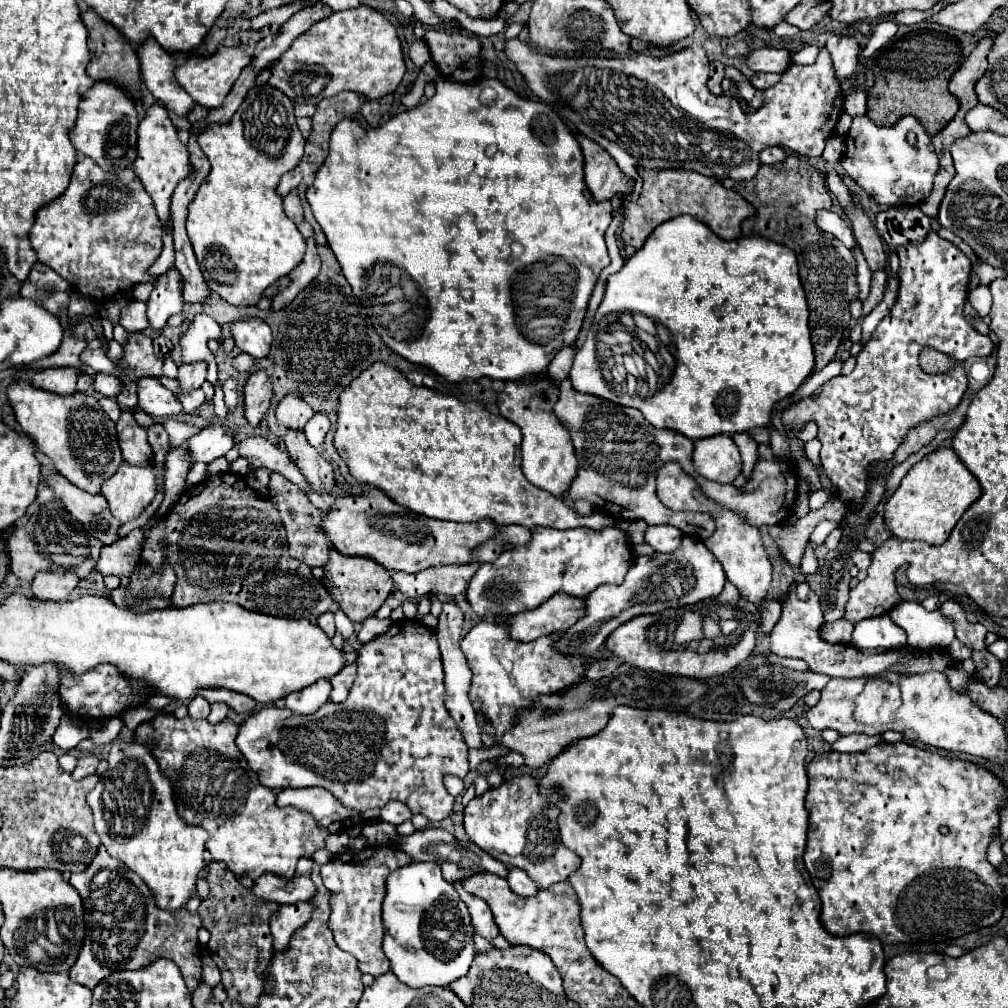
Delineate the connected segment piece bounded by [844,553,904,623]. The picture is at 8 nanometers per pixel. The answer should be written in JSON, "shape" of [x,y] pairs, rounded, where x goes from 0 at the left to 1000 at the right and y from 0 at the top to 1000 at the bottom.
{"shape":[[[871,549],[871,555],[865,555],[863,563],[861,563],[861,572],[857,576],[853,576],[845,586],[843,586],[843,594],[839,600],[839,614],[845,618],[851,618],[855,614],[861,612],[871,612],[871,610],[879,610],[887,600],[895,598],[891,586],[889,586],[889,564],[895,563],[895,555],[887,553],[889,549]]]}

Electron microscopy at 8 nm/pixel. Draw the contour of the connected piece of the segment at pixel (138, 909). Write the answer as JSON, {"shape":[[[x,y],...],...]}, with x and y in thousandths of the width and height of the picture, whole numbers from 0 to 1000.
{"shape":[[[99,840],[93,854],[81,866],[73,866],[69,870],[69,878],[81,890],[83,916],[85,916],[85,932],[81,934],[81,941],[73,959],[69,961],[69,971],[73,975],[93,981],[105,967],[113,963],[121,961],[135,963],[163,949],[177,957],[185,973],[185,979],[192,983],[200,971],[200,955],[196,947],[196,922],[200,920],[198,908],[188,906],[185,900],[179,900],[177,906],[161,904],[153,896],[153,888],[137,868],[127,870],[129,874],[133,872],[133,880],[119,880],[119,884],[117,880],[115,884],[91,884],[89,882],[91,870],[101,862],[117,866],[125,864],[121,854],[111,852],[105,846],[105,842]]]}

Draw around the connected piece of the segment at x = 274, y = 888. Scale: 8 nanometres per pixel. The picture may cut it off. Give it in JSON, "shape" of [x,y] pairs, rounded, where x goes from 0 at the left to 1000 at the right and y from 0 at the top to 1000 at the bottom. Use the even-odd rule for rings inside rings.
{"shape":[[[297,852],[294,860],[294,868],[290,872],[280,872],[274,868],[260,868],[256,870],[256,876],[250,880],[250,884],[266,894],[274,894],[278,898],[282,896],[296,896],[296,894],[308,894],[313,886],[313,880],[308,872],[310,866],[310,852]]]}

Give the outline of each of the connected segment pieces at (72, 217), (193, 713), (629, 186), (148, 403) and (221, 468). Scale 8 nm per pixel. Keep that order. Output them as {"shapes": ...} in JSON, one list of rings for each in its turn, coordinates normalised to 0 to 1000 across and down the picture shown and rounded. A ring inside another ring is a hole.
{"shapes":[[[[79,154],[67,189],[58,199],[36,209],[30,243],[38,259],[62,273],[73,289],[95,301],[105,301],[115,291],[127,289],[137,281],[155,279],[145,273],[145,267],[159,255],[161,221],[137,176],[121,180],[111,174],[109,180],[105,170]]],[[[194,689],[194,691],[188,695],[188,699],[187,699],[187,709],[188,709],[190,713],[204,713],[206,707],[208,707],[208,697],[206,697],[202,691]]],[[[573,134],[573,142],[581,158],[581,184],[591,199],[607,197],[613,191],[627,191],[629,178],[621,176],[609,162],[609,158],[605,158],[605,154],[597,146],[593,146],[593,142],[579,138],[579,134]]],[[[151,374],[137,378],[137,404],[153,414],[169,414],[181,410],[181,402],[175,392]]],[[[218,453],[218,455],[210,457],[210,459],[204,463],[204,471],[202,471],[202,475],[208,475],[208,471],[224,469],[224,467],[226,467],[226,459],[224,459],[224,455],[222,455],[222,453]]]]}

